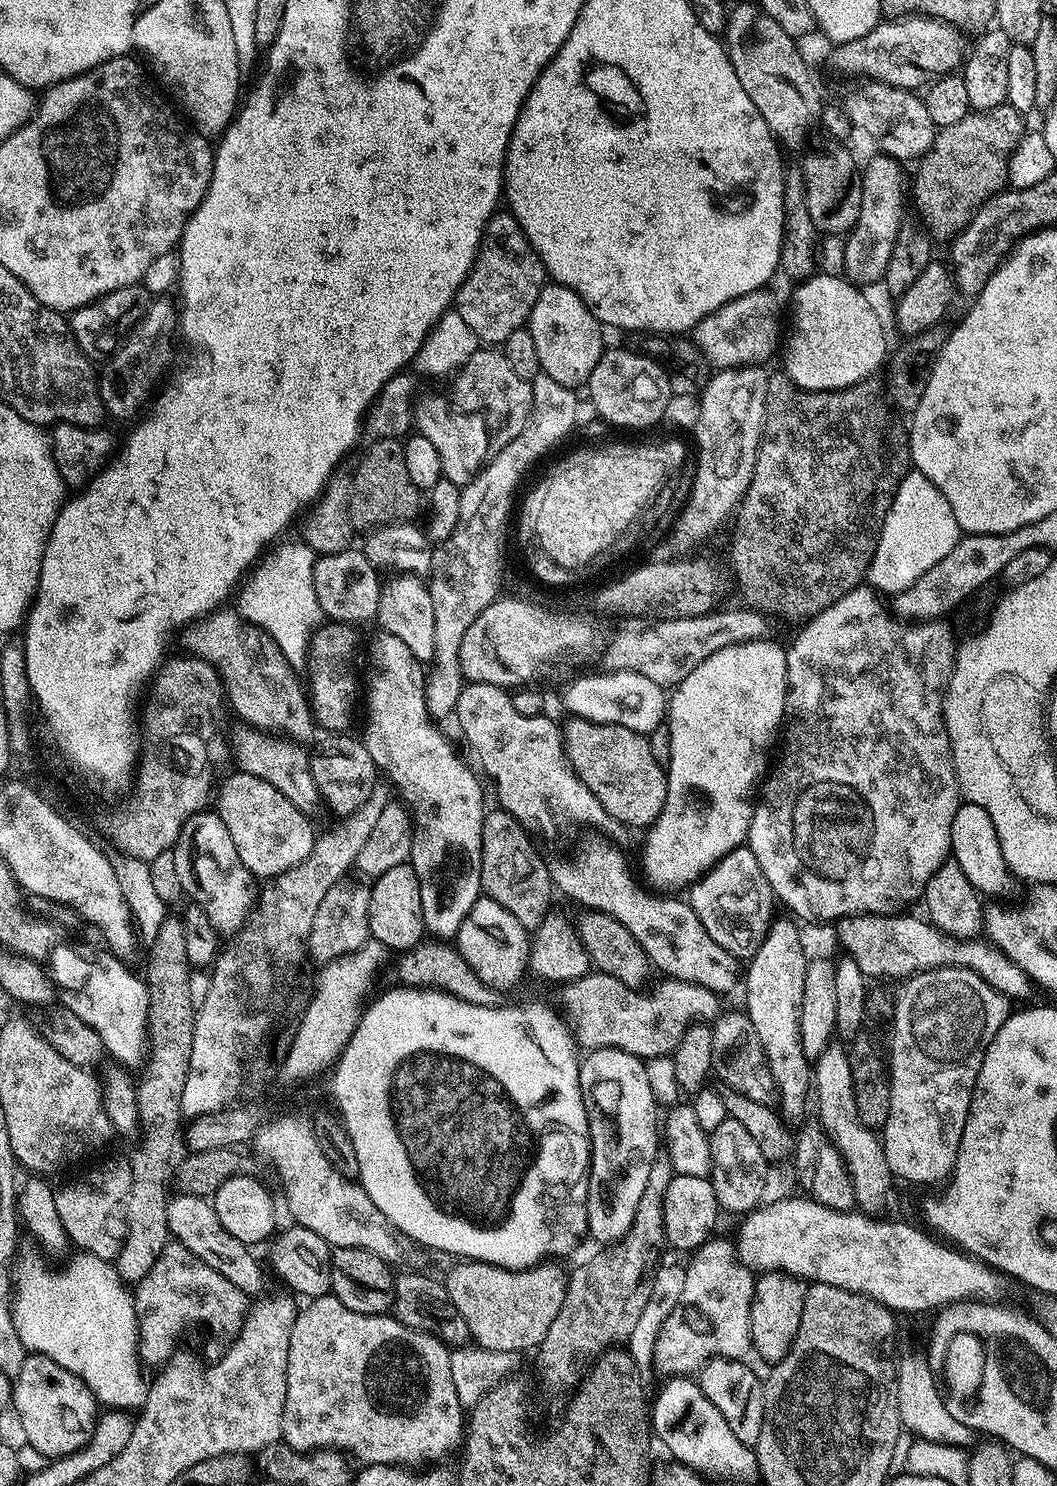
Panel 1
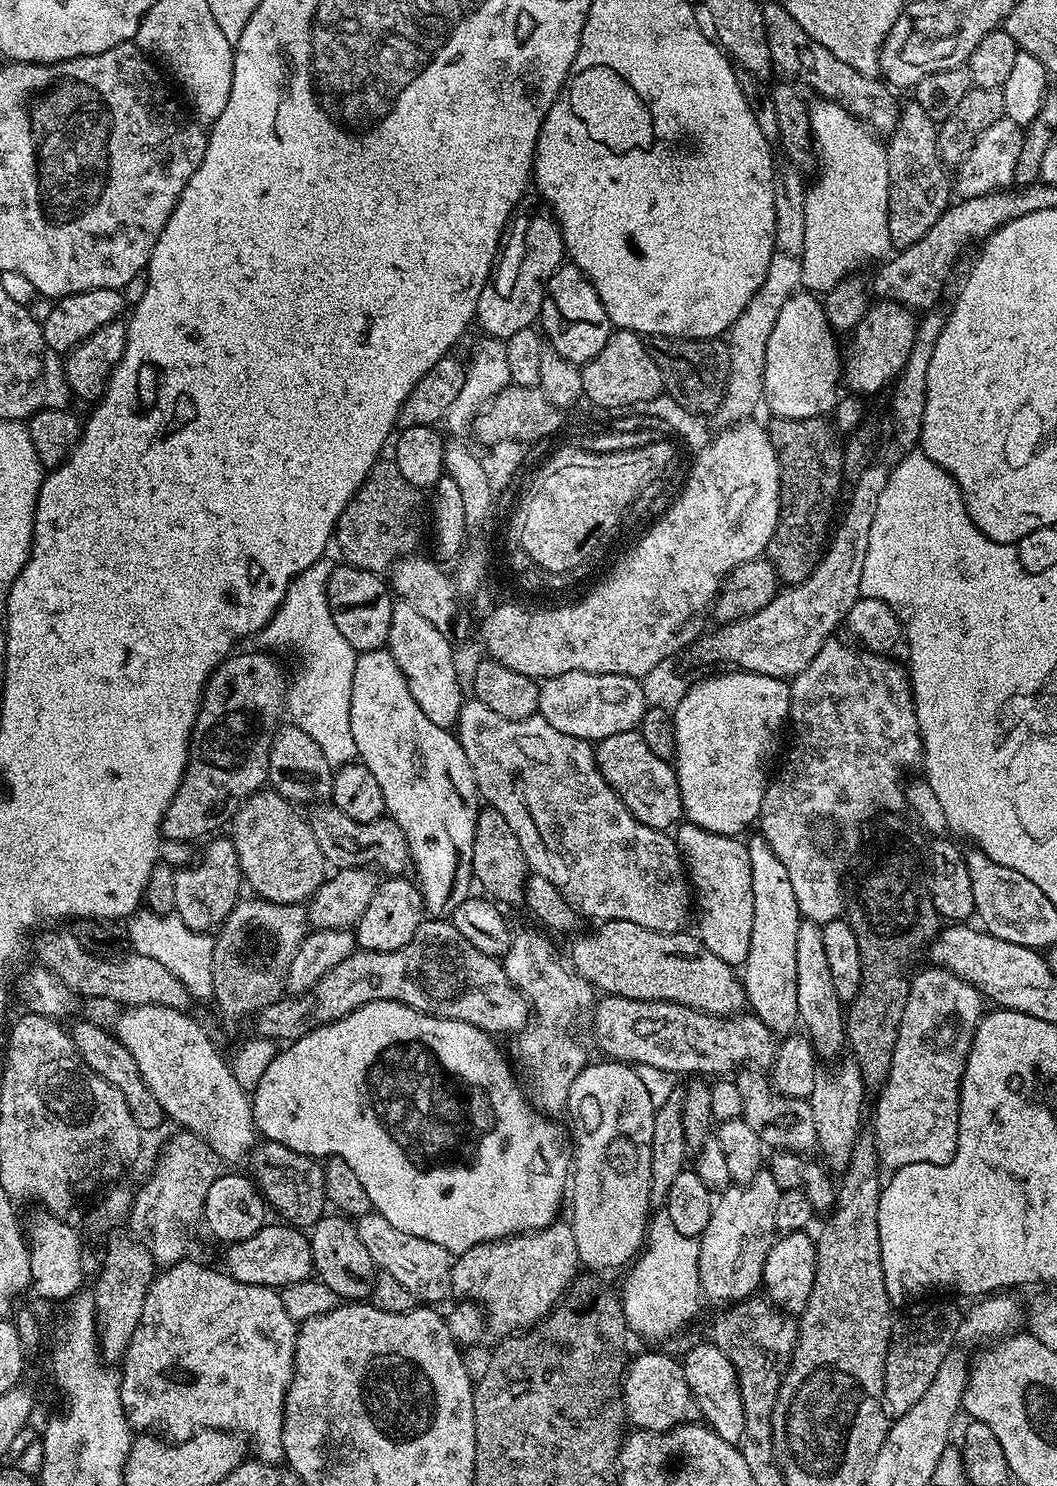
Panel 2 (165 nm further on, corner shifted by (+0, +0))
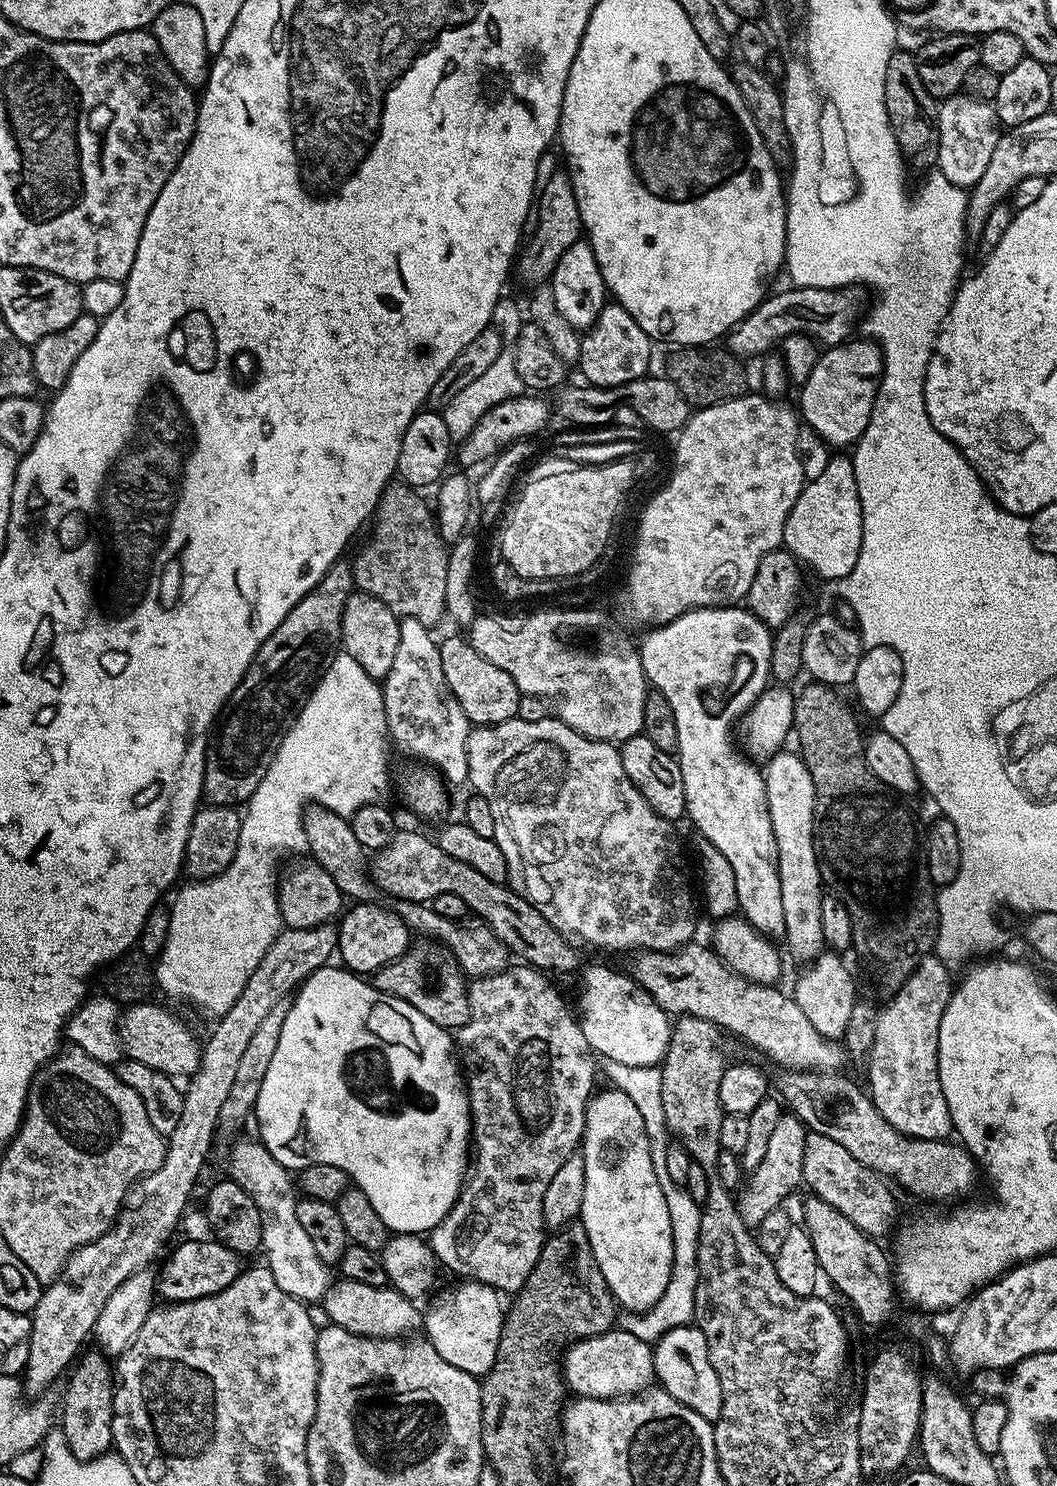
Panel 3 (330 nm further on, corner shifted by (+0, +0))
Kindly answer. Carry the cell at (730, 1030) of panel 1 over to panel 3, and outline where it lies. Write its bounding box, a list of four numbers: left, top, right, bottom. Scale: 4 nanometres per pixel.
[802,1132,897,1238]

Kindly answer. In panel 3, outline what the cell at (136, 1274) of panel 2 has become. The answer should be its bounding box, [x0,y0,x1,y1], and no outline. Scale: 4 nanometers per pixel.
[58,1350,114,1460]

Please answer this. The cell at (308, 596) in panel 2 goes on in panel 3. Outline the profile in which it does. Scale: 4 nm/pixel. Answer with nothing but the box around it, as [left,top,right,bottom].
[154,652,390,1018]

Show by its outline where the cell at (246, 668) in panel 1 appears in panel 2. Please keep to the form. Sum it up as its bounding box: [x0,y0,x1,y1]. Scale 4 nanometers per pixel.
[267,722,334,806]

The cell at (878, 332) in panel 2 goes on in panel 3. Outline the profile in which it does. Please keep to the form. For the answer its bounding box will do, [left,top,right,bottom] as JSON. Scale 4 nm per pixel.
[798,338,884,450]

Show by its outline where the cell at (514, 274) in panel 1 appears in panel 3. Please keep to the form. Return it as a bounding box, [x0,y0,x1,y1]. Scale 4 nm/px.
[518,171,584,286]

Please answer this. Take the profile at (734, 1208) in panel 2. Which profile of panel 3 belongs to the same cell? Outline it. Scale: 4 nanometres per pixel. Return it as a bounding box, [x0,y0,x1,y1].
[738,1114,808,1226]

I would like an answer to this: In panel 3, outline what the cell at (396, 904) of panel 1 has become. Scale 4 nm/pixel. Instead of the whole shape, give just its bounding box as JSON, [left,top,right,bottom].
[336,902,410,974]

